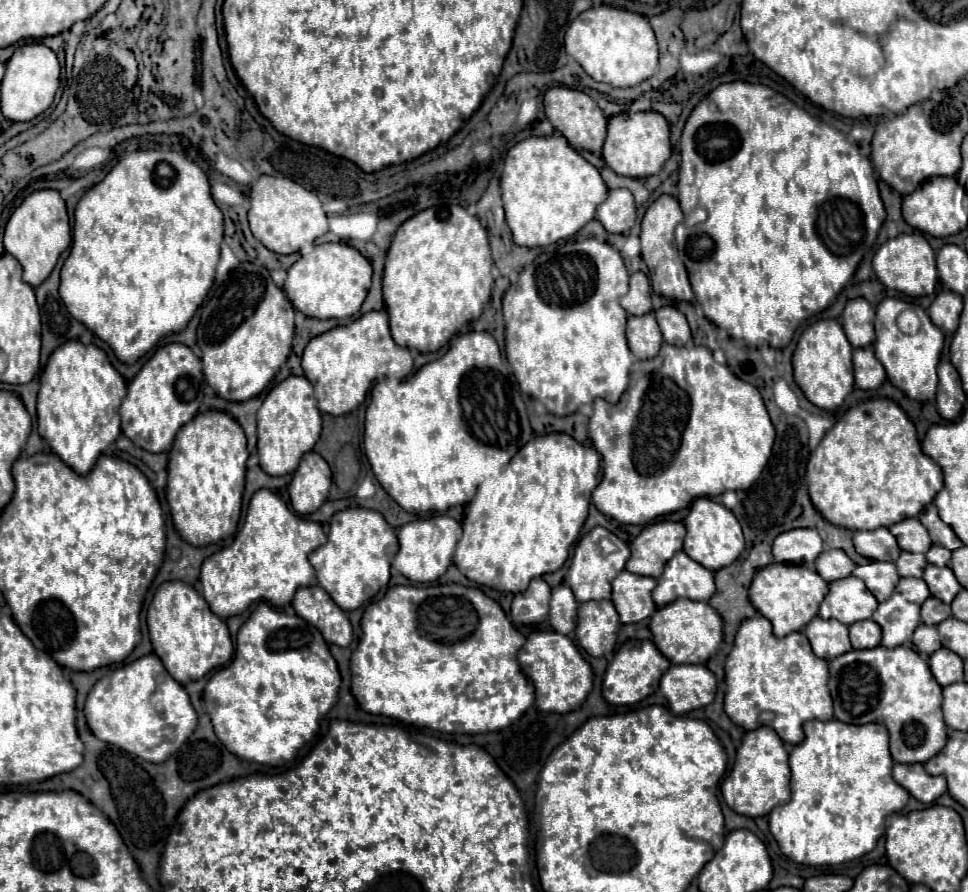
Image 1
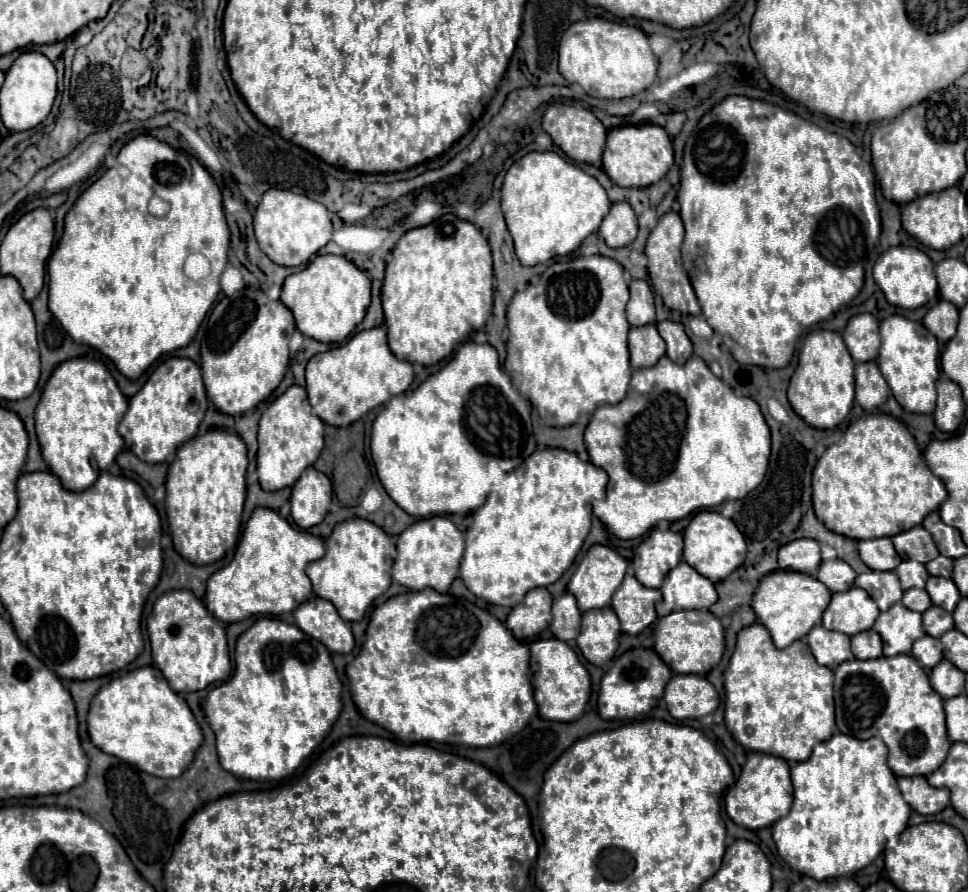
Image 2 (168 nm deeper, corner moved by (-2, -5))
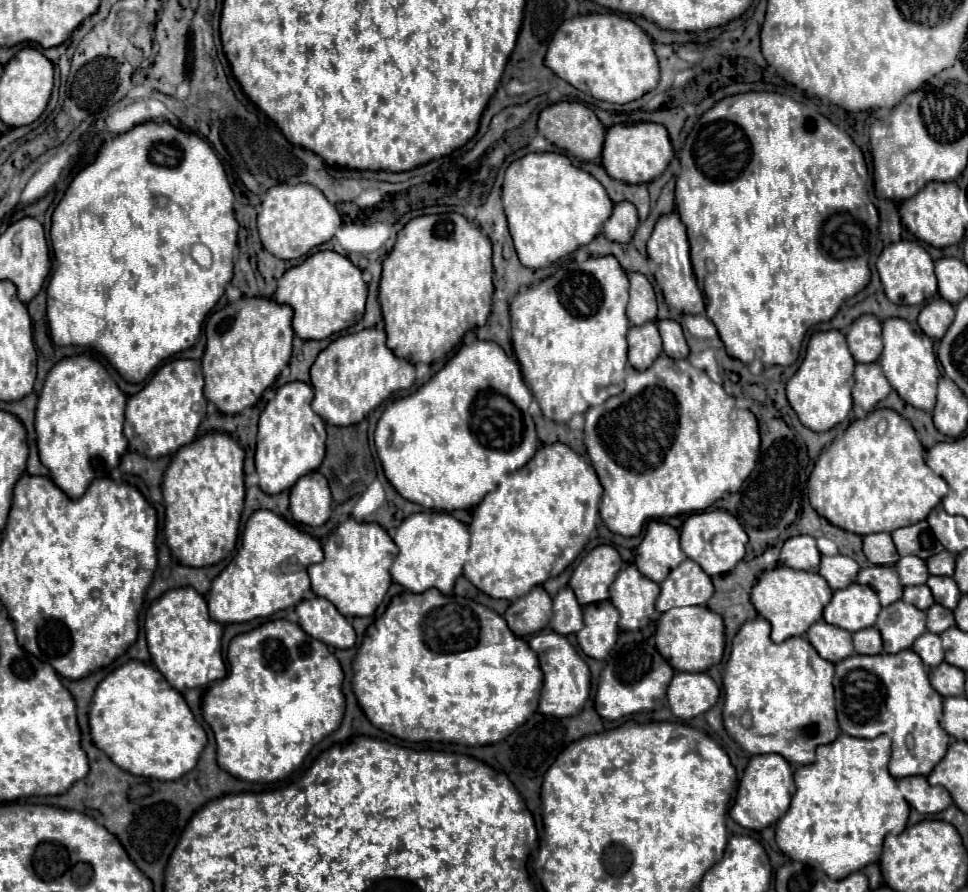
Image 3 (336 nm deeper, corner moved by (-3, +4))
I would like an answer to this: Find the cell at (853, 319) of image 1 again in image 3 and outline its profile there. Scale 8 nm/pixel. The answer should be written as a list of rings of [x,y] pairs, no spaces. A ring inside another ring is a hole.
[[[862,315],[850,325],[846,339],[848,339],[848,347],[856,363],[878,361],[880,349],[882,349],[880,329],[882,325],[874,315]]]

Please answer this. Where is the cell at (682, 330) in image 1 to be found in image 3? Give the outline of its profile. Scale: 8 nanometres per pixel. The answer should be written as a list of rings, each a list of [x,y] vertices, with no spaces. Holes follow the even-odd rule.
[[[658,321],[656,323],[660,329],[660,337],[662,337],[662,351],[664,355],[672,357],[672,359],[686,359],[688,357],[688,345],[682,333],[682,327],[676,321]]]

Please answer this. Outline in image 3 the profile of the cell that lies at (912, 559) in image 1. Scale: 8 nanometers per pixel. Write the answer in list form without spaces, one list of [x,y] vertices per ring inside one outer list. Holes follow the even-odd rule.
[[[916,555],[902,557],[896,563],[896,571],[900,575],[902,585],[924,585],[928,575],[930,575],[928,569],[926,569],[926,563],[920,557],[916,557]]]

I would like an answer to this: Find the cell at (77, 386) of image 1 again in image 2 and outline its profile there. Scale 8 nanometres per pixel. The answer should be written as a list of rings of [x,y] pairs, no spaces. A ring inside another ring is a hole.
[[[79,356],[61,362],[53,370],[49,382],[43,388],[41,400],[35,408],[35,426],[43,458],[49,464],[51,472],[63,482],[67,490],[87,490],[87,486],[95,482],[99,472],[107,470],[109,464],[117,458],[117,454],[123,450],[123,438],[117,432],[117,424],[125,414],[125,410],[127,410],[127,398],[123,396],[123,392],[119,390],[117,382],[113,380],[111,372],[103,362]]]

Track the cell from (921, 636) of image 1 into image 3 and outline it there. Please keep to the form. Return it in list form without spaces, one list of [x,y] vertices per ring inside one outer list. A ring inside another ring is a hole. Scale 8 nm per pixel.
[[[924,633],[920,635],[914,645],[912,645],[912,651],[920,655],[920,659],[924,661],[926,667],[936,667],[944,661],[944,649],[942,649],[942,641],[940,641],[940,635],[936,633]]]

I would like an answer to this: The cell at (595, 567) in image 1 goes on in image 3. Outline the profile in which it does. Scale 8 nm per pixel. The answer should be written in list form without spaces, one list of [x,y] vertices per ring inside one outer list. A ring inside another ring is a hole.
[[[598,545],[592,549],[570,577],[570,589],[576,593],[578,603],[590,605],[608,599],[608,589],[622,567],[624,561],[612,545]]]

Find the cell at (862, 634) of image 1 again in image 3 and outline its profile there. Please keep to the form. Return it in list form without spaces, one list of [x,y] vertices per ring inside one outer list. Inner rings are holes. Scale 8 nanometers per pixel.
[[[868,627],[854,633],[854,649],[860,655],[878,655],[882,653],[882,637],[876,627]]]

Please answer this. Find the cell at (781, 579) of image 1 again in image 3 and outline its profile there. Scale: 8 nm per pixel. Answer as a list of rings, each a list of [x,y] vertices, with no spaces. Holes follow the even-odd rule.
[[[782,565],[772,571],[764,571],[752,589],[752,605],[772,625],[770,639],[774,643],[782,643],[790,637],[804,635],[810,629],[810,625],[822,619],[822,609],[828,605],[830,597],[832,589],[828,587],[824,577],[820,577],[818,573],[796,571]]]

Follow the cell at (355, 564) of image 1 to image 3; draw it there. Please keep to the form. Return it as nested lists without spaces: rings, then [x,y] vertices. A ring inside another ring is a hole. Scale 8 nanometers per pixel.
[[[352,517],[340,523],[324,541],[324,561],[308,565],[308,577],[312,591],[324,597],[344,613],[344,617],[368,617],[374,615],[382,603],[392,577],[390,565],[398,555],[396,543],[378,523],[358,523]]]

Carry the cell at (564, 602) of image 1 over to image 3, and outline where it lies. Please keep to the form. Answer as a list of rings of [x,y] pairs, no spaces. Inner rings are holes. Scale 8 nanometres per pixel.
[[[564,587],[554,597],[554,615],[552,615],[550,627],[560,635],[578,633],[584,627],[584,623],[582,623],[582,607],[578,605],[576,595],[572,593],[570,587]]]

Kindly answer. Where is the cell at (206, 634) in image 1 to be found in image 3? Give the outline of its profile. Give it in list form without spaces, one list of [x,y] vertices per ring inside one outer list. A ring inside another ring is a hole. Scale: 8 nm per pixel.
[[[192,587],[170,589],[160,599],[156,599],[144,621],[146,643],[152,655],[154,667],[164,675],[164,679],[176,689],[192,689],[204,687],[208,683],[218,681],[226,673],[226,665],[222,661],[220,637],[222,625],[212,621],[208,615],[208,605],[200,593]]]

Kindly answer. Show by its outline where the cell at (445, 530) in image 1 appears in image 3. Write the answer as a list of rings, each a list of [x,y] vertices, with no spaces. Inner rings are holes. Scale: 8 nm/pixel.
[[[424,511],[406,517],[396,535],[398,555],[390,569],[392,579],[412,593],[424,593],[424,589],[440,589],[440,593],[452,593],[456,579],[462,575],[464,561],[468,559],[470,533],[464,523],[448,513]]]

